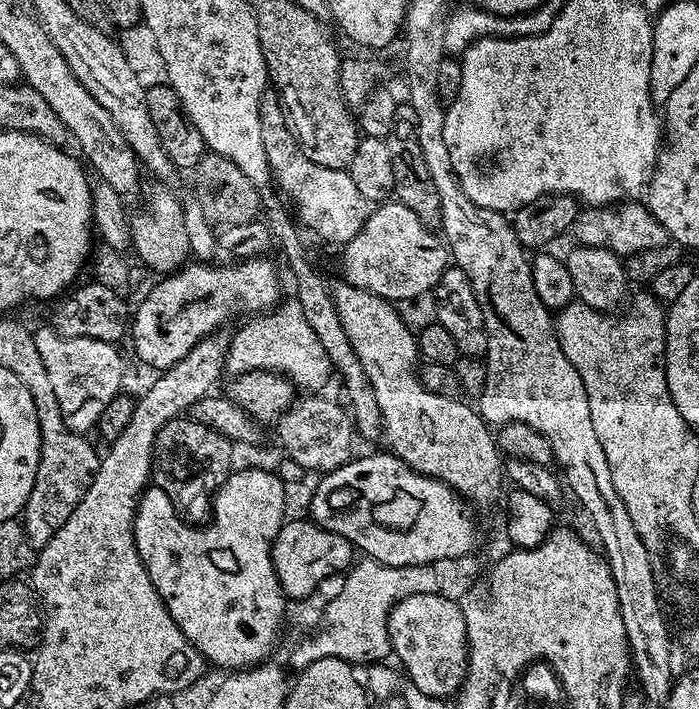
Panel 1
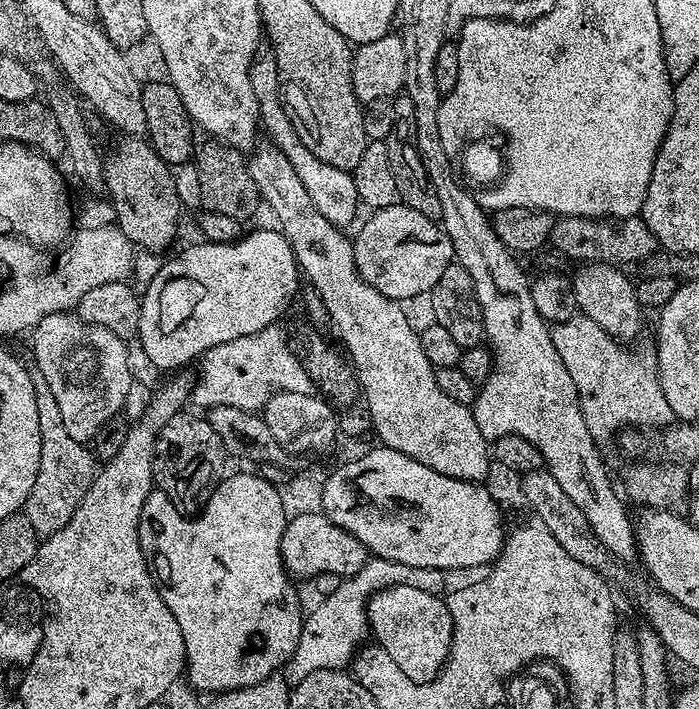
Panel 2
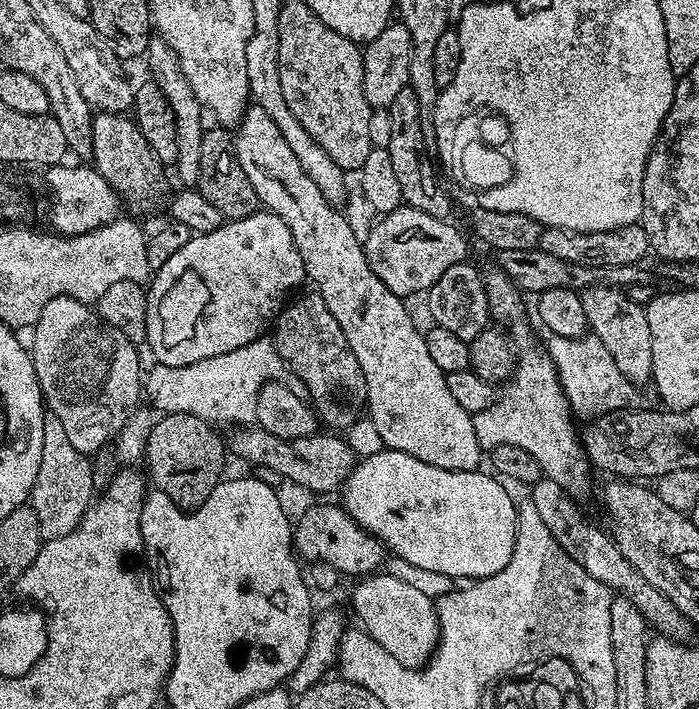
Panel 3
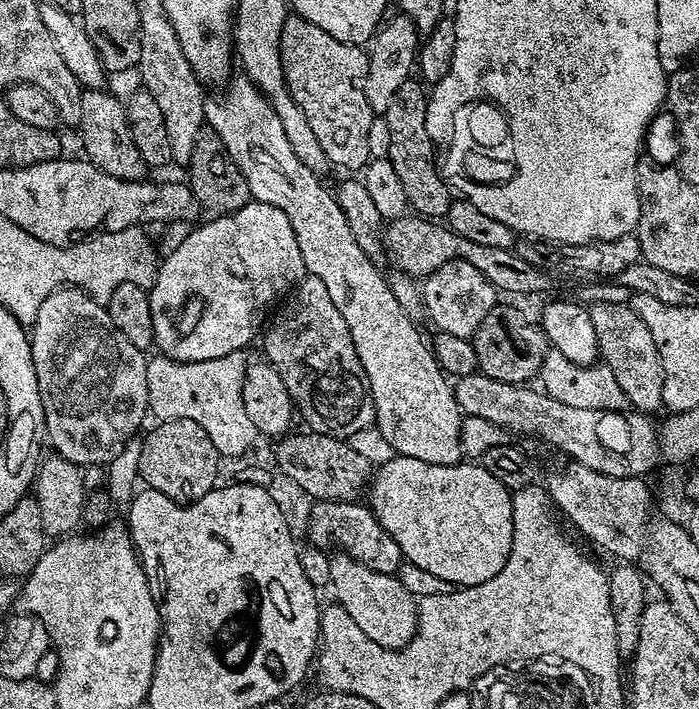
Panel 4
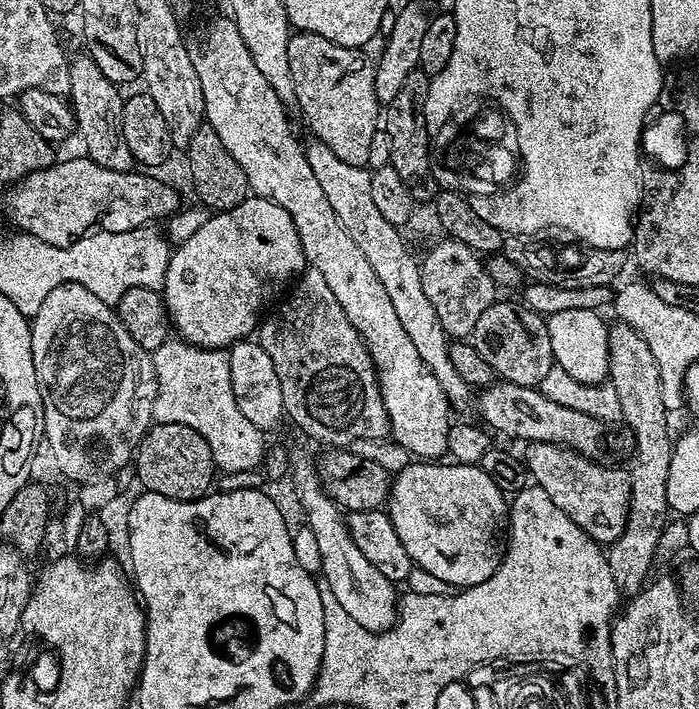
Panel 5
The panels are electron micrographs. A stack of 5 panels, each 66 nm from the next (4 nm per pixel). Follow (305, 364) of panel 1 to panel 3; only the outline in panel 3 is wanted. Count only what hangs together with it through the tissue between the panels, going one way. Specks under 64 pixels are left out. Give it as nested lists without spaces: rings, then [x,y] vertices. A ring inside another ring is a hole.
[[[261,338],[250,342],[246,346],[238,346],[238,350],[230,350],[226,354],[218,354],[214,358],[202,358],[202,362],[194,362],[190,366],[166,366],[165,364],[153,363],[152,369],[147,369],[146,375],[142,380],[142,392],[154,407],[157,408],[157,413],[167,414],[169,412],[185,412],[186,414],[194,414],[198,418],[202,418],[208,424],[213,426],[221,426],[220,424],[228,424],[227,426],[248,426],[255,421],[255,406],[256,399],[258,398],[259,390],[261,390],[265,383],[271,381],[273,378],[280,378],[285,375],[286,369],[284,367],[284,359],[278,354],[275,343],[271,339]]]

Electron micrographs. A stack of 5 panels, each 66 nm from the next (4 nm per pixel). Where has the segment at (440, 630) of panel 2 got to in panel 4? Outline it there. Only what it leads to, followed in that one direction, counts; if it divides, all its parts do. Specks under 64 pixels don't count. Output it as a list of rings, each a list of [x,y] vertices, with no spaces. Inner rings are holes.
[[[343,554],[336,555],[330,559],[330,588],[331,591],[336,591],[335,603],[340,604],[342,610],[350,614],[350,618],[354,618],[358,630],[362,630],[362,634],[366,634],[370,642],[378,642],[378,646],[383,648],[407,648],[416,636],[416,623],[420,621],[417,597],[413,596],[410,590],[406,590],[406,586],[402,586],[402,582],[396,576],[378,574],[378,570],[370,570],[370,566],[362,566],[354,558]]]

